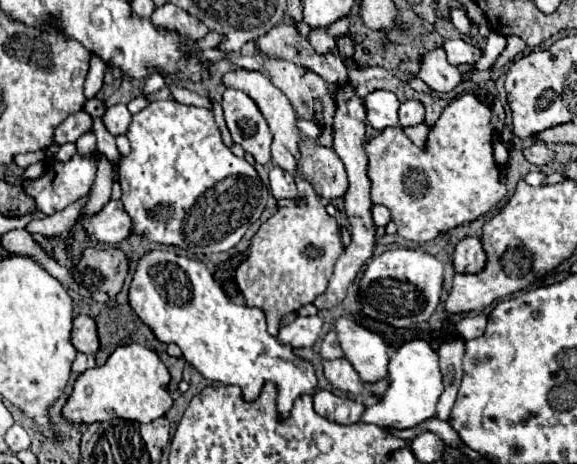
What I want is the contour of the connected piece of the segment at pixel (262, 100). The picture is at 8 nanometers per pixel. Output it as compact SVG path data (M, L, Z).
M239 68L239 70L233 70L233 72L225 72L221 80L223 80L223 84L225 84L227 88L243 90L243 92L257 104L257 108L261 110L261 114L263 114L263 118L267 120L269 130L271 130L271 134L273 134L273 144L271 144L273 162L279 164L283 170L295 170L297 160L299 160L299 150L297 150L297 146L299 146L301 134L299 134L299 130L295 128L295 120L297 120L297 118L295 118L295 110L293 110L291 102L287 100L287 96L271 84L269 76L265 76L265 74L261 74L261 72L251 72L251 70L245 70L245 68Z

